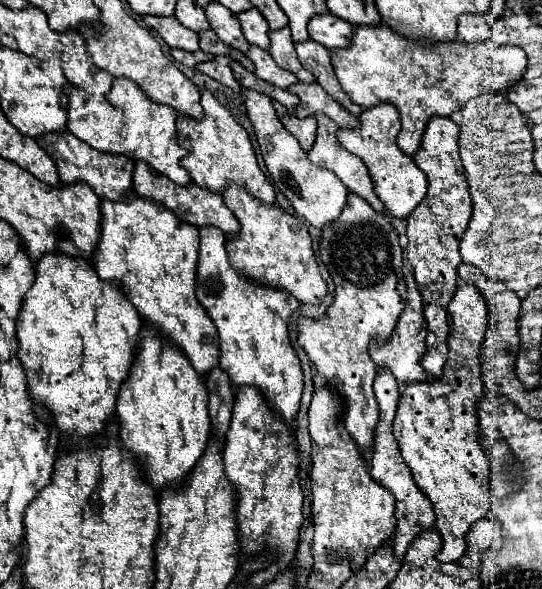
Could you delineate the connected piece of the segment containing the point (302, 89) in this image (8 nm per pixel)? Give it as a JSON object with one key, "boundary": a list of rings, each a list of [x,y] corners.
{"boundary":[[[296,82],[288,90],[300,98],[300,104],[296,106],[298,118],[308,118],[308,116],[314,116],[314,114],[326,114],[328,118],[332,118],[344,130],[360,126],[360,120],[354,118],[350,112],[346,112],[320,84]]]}

